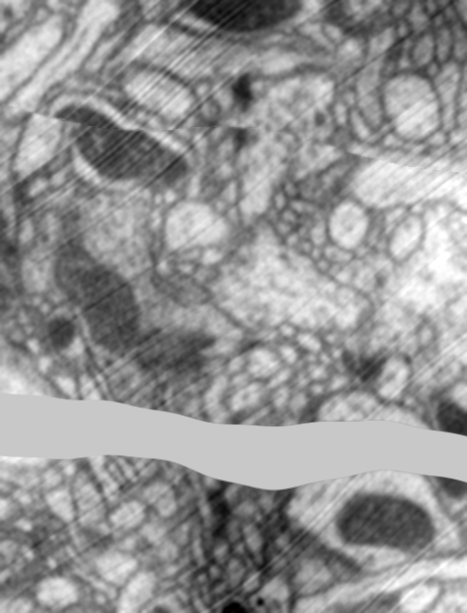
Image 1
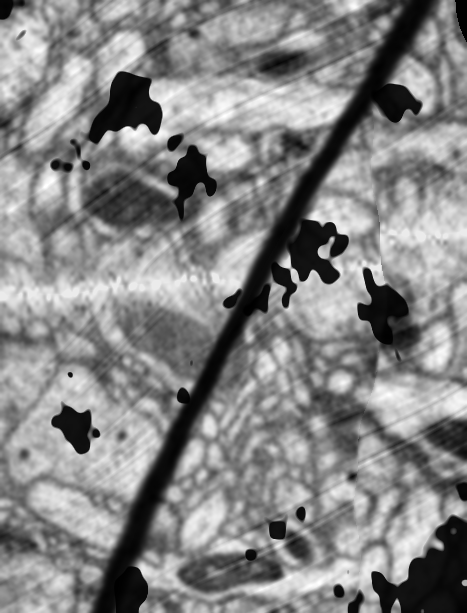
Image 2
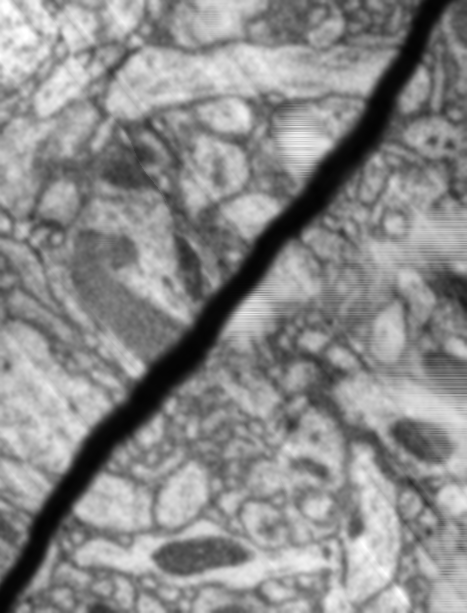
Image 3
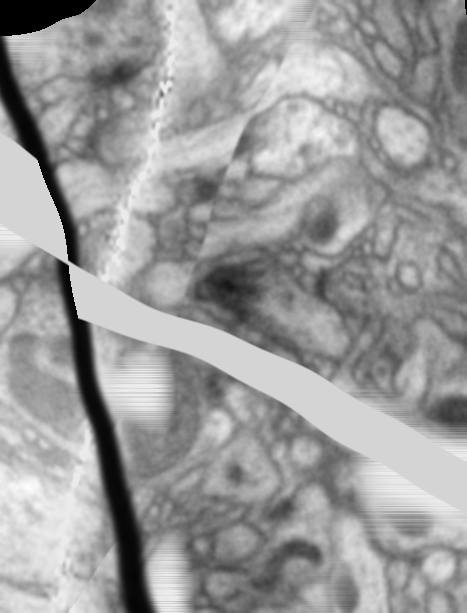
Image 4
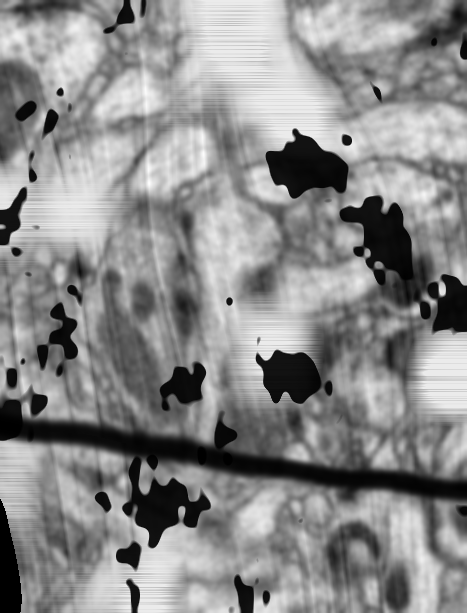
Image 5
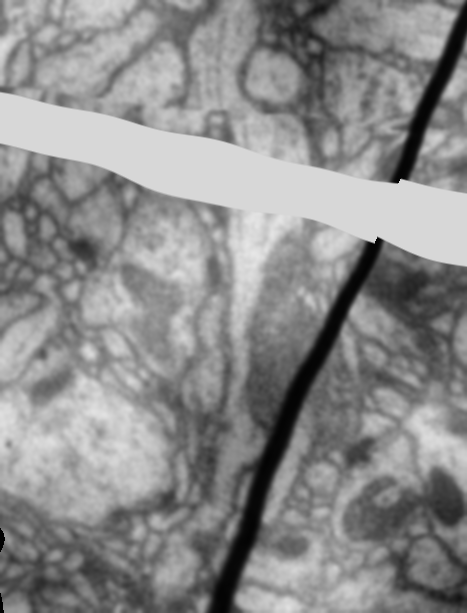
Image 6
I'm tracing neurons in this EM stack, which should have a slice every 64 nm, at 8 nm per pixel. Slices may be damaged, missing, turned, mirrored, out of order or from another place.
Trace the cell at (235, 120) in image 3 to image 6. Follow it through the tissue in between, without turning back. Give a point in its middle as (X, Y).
(275, 78)

